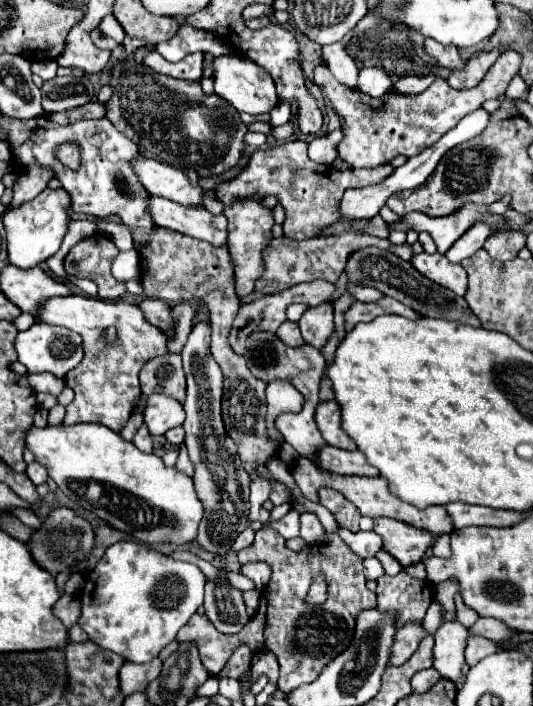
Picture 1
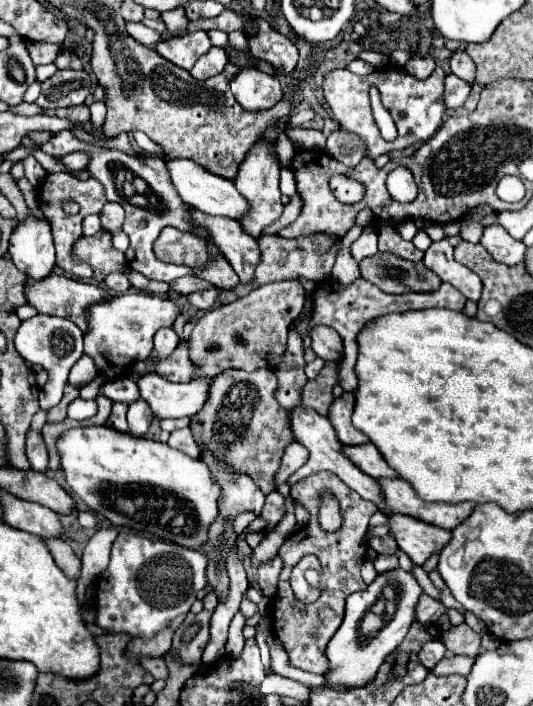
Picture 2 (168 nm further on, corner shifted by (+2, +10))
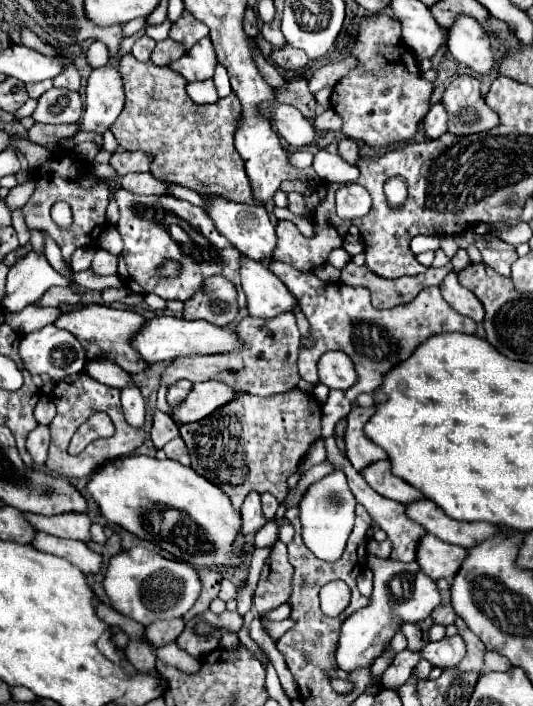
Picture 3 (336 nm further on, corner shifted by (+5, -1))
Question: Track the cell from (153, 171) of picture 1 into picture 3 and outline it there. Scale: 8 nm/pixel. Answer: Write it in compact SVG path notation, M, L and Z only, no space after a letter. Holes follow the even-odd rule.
M206 197L210 201L208 215L216 223L218 231L234 245L238 251L254 261L272 261L274 259L274 249L276 249L276 231L268 219L268 213L264 207L254 207L254 205L238 205L232 201L226 201L222 197Z

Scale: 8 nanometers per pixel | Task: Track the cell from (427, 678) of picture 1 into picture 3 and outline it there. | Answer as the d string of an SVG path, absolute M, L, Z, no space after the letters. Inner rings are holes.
M462 619L456 621L456 627L468 649L466 657L458 663L458 669L460 671L482 671L484 669L484 653L486 653L484 643L468 629L468 625Z

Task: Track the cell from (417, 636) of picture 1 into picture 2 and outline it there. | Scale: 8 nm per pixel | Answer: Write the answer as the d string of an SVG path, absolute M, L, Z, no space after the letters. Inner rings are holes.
M423 594L423 596L419 598L417 606L415 606L415 620L417 620L419 624L437 622L437 618L439 618L441 614L445 614L445 612L447 612L447 608L445 608L439 600Z

